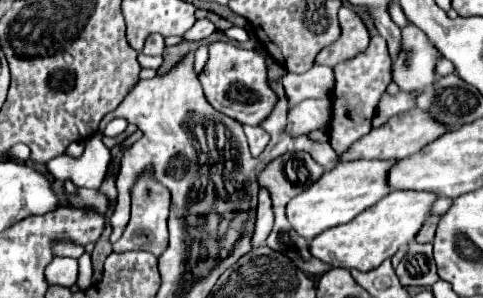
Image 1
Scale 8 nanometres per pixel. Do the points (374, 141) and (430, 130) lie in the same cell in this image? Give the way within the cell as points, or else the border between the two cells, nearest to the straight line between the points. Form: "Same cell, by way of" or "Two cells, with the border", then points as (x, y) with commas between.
Same cell, by way of (408, 135)

